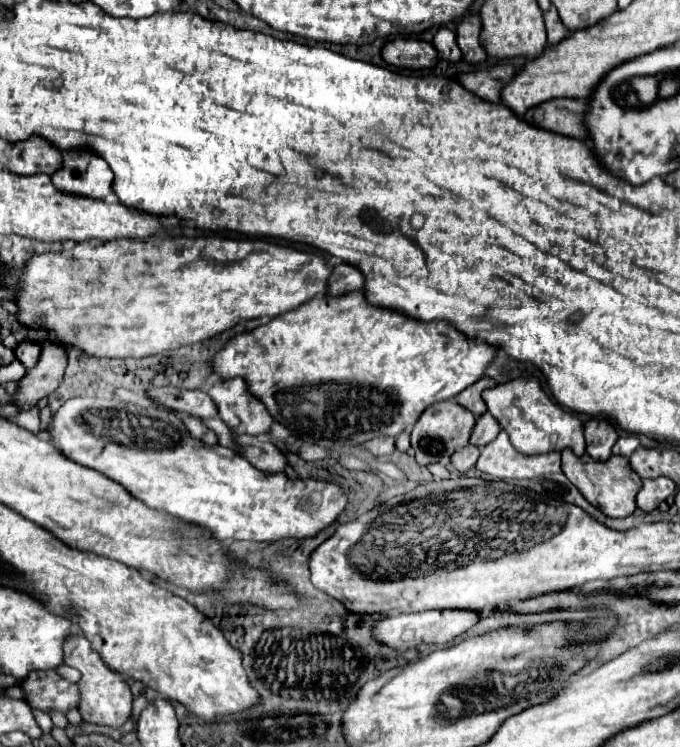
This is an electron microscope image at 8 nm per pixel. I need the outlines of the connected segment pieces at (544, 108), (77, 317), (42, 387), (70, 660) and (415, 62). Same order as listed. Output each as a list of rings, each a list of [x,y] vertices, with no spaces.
[[[554,98],[530,108],[522,118],[542,130],[564,134],[570,138],[586,140],[588,132],[584,126],[584,112],[588,110],[588,100],[574,98]]]
[[[150,236],[146,240],[130,240],[130,238],[120,238],[120,240],[86,240],[86,242],[76,242],[72,250],[60,250],[60,252],[44,252],[44,254],[32,254],[32,258],[24,264],[22,274],[16,284],[16,294],[12,302],[16,304],[16,312],[12,318],[32,330],[52,330],[56,332],[58,340],[68,344],[68,346],[80,346],[84,354],[96,356],[96,358],[146,358],[154,356],[160,352],[176,350],[180,346],[190,346],[202,340],[208,340],[232,326],[236,326],[240,320],[252,320],[252,318],[274,318],[280,316],[288,310],[294,310],[296,306],[304,304],[304,300],[314,298],[316,294],[322,294],[326,290],[326,280],[328,280],[330,268],[326,262],[308,252],[300,252],[288,246],[278,246],[270,244],[258,238],[246,238],[246,240],[228,240],[228,238],[218,238],[218,236],[202,236],[202,238],[186,238],[186,236]]]
[[[46,340],[42,346],[42,356],[40,362],[26,372],[26,376],[18,382],[16,390],[16,406],[20,410],[30,410],[32,406],[38,404],[40,398],[52,394],[64,376],[66,370],[66,346],[60,342]]]
[[[76,630],[64,642],[64,664],[76,668],[82,674],[78,682],[78,690],[80,690],[78,712],[86,722],[118,728],[128,720],[128,716],[132,714],[132,692],[128,684],[122,680],[120,674],[116,674],[102,662],[102,658],[90,648],[90,642],[84,636],[80,636],[80,632]]]
[[[394,38],[382,46],[382,60],[386,64],[406,68],[406,70],[422,70],[434,68],[438,62],[438,52],[430,42],[414,40],[414,38]]]

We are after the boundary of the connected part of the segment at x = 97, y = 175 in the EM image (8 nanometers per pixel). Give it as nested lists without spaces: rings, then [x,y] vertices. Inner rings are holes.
[[[88,150],[62,152],[62,156],[62,170],[52,174],[52,184],[56,190],[94,200],[106,200],[112,194],[114,174],[100,156]]]

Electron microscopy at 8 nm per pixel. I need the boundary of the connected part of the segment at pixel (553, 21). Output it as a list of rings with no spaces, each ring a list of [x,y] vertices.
[[[554,6],[544,14],[544,20],[546,20],[546,32],[548,32],[548,42],[550,44],[560,42],[568,34],[568,30],[562,24],[562,20],[560,20],[560,16],[558,16],[558,12],[556,12]]]

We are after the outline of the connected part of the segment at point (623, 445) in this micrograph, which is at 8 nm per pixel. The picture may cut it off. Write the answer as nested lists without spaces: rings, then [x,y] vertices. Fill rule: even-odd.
[[[624,436],[624,438],[618,438],[618,442],[614,444],[612,452],[614,454],[620,454],[620,456],[632,456],[632,452],[640,446],[640,440],[636,436]]]

